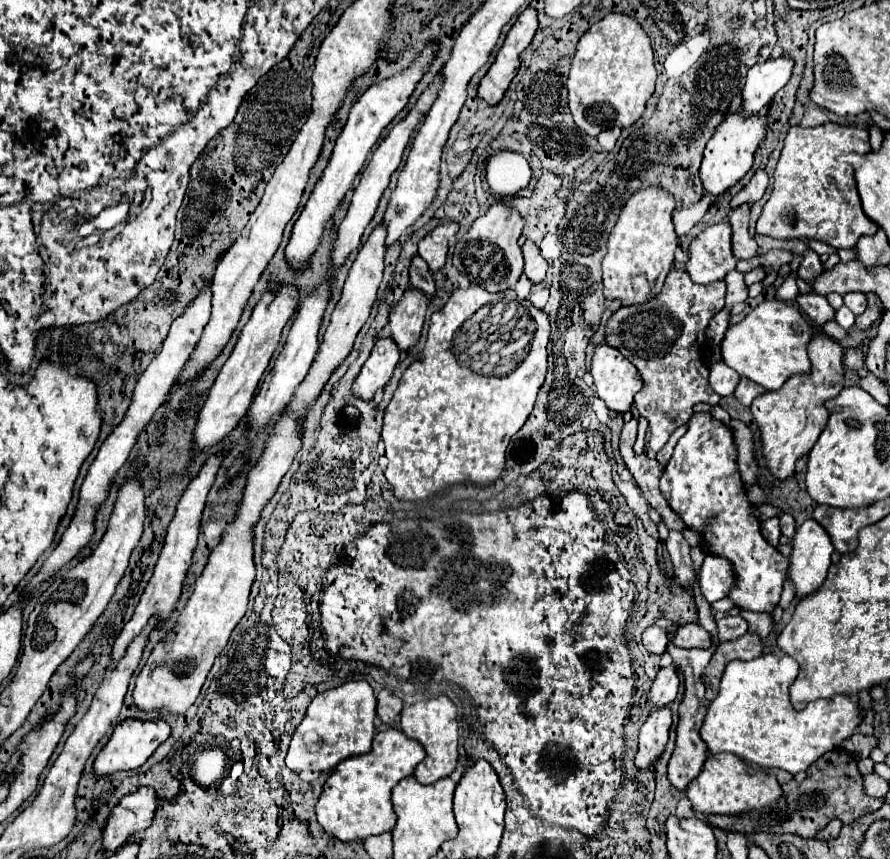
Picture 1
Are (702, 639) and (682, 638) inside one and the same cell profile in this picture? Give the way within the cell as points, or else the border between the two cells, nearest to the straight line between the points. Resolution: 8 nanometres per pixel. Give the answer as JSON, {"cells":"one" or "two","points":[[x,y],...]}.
{"cells":"one","points":[[692,640]]}

